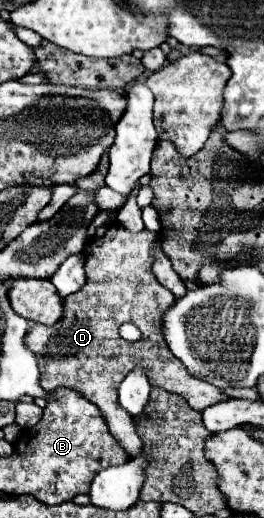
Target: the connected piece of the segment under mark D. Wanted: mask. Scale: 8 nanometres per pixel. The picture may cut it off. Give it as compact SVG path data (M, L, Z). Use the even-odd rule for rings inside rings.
M116 222L108 228L104 238L88 242L84 248L88 284L80 292L66 296L64 318L60 322L54 326L32 324L24 336L26 348L38 358L40 386L46 392L70 388L96 404L106 418L112 436L130 456L142 452L142 440L136 434L132 416L118 404L118 386L136 366L146 370L152 386L180 394L196 412L204 412L210 404L226 400L218 388L190 376L184 364L168 352L160 336L162 310L172 304L174 296L152 276L150 270L156 236L158 234L148 230L134 234ZM124 322L134 324L142 332L138 342L126 342L120 338L118 328Z

